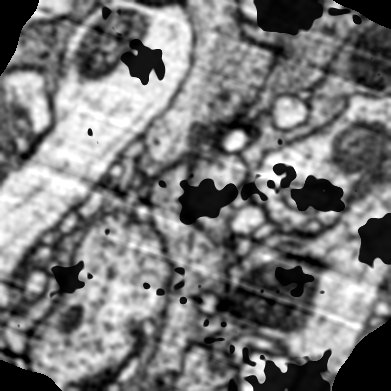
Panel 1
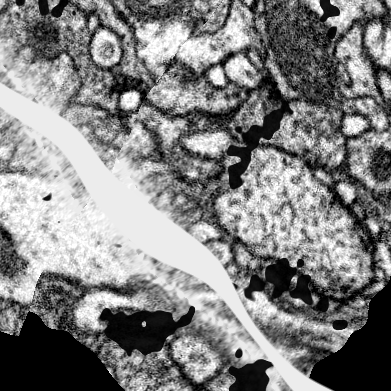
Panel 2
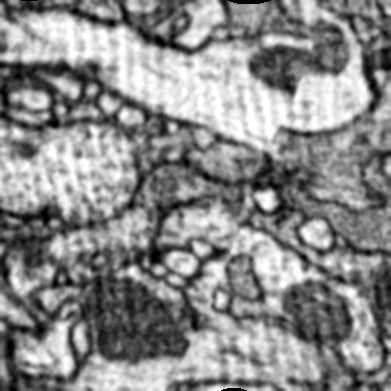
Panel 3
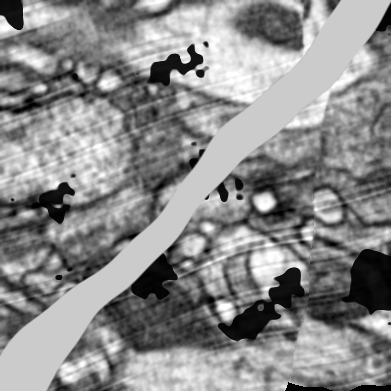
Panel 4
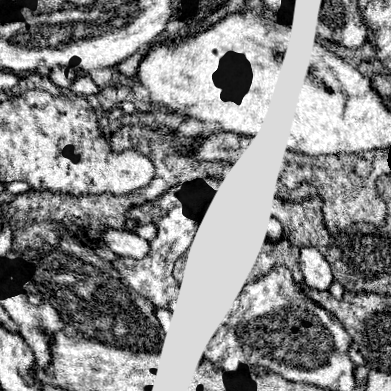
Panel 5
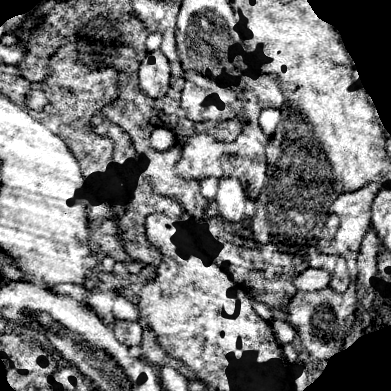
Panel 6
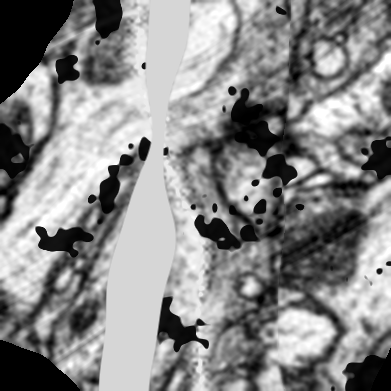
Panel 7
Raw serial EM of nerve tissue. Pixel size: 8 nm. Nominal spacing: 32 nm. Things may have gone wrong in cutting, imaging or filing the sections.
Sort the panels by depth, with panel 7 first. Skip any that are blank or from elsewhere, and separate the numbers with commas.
7, 1, 3, 4, 2, 6, 5

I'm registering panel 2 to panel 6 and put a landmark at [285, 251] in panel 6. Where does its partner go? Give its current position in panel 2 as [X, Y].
[316, 104]

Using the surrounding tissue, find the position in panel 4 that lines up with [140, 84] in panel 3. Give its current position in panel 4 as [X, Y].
[110, 51]

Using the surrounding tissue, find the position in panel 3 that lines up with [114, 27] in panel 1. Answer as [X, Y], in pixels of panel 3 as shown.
[323, 38]

